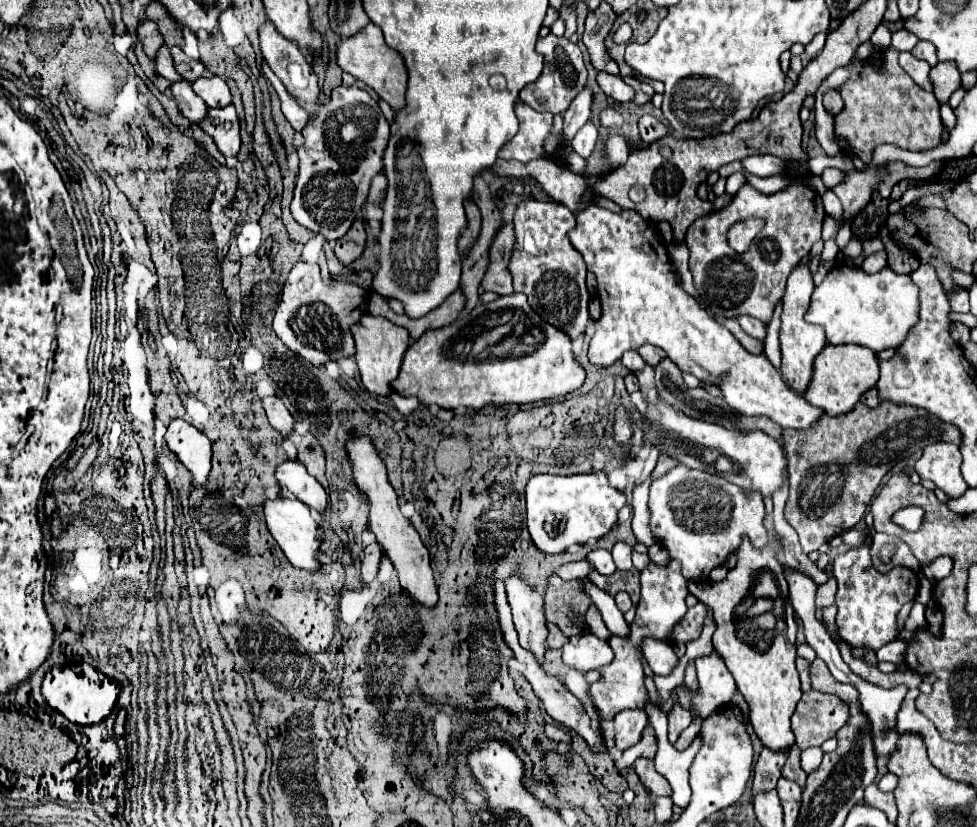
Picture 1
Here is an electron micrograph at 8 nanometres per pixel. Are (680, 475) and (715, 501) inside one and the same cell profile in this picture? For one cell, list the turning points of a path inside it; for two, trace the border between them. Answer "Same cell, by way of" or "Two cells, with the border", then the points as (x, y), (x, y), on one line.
Same cell, by way of (695, 489)

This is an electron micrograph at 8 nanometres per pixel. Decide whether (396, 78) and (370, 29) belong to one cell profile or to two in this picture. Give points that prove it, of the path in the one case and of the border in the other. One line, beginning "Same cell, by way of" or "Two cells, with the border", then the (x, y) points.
Same cell, by way of (378, 56)

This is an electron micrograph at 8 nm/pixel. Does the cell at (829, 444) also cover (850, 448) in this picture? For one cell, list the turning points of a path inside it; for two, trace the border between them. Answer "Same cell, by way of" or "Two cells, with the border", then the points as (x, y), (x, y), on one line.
Same cell, by way of (837, 450)

